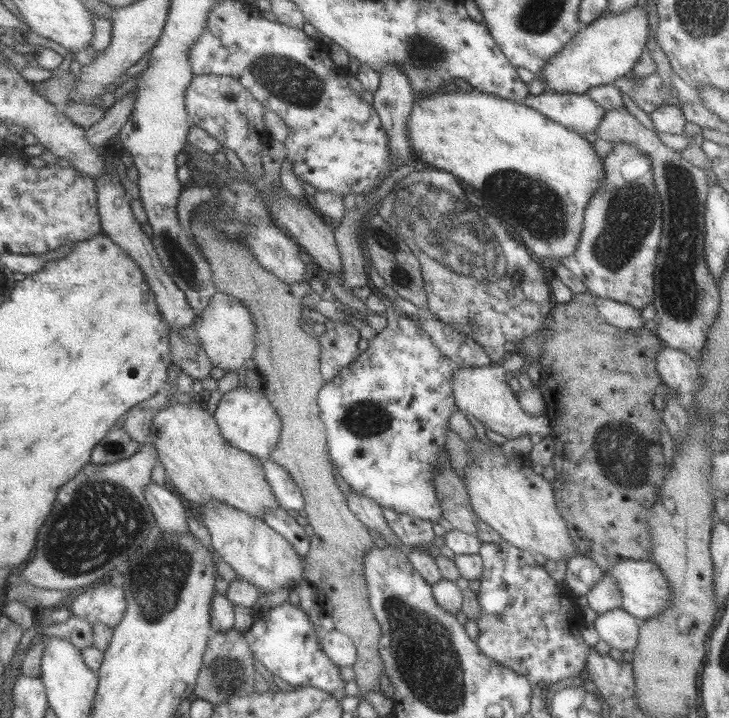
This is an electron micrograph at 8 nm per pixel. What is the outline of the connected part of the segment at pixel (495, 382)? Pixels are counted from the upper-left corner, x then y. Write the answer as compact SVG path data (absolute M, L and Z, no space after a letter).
M501 363L482 367L457 367L454 380L457 406L462 413L469 414L481 422L485 429L502 435L507 440L523 435L545 437L552 430L547 414L531 416L519 408L511 388L505 382L505 370Z

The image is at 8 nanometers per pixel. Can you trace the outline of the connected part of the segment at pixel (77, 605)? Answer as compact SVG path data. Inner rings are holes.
M104 585L74 594L72 612L91 624L105 621L113 629L125 618L128 597L123 586ZM77 596L77 598L75 598Z

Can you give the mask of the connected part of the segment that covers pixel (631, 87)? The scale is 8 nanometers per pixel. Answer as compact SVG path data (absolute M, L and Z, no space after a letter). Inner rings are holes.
M657 73L639 77L639 83L633 83L633 81L629 81L627 77L623 76L615 79L613 84L619 88L623 94L627 94L631 102L647 115L664 102L661 93L659 93L661 77L659 77Z

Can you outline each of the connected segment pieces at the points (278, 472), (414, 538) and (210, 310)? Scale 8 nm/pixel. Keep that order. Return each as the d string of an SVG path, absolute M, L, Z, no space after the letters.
M270 459L264 462L264 467L269 484L272 484L273 492L281 507L295 511L306 510L303 491L291 473L285 470L281 464Z
M383 508L383 515L403 544L408 547L421 544L432 549L433 540L435 540L435 532L433 532L435 522L401 514L390 508Z
M219 291L205 311L198 315L194 328L210 361L226 372L243 372L245 362L249 358L253 360L257 350L257 324L251 310L235 296Z

